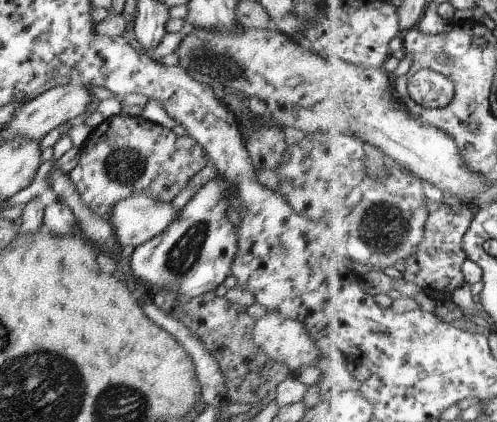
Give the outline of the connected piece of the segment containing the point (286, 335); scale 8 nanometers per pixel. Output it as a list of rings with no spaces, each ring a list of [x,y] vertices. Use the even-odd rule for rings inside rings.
[[[266,312],[252,326],[252,342],[267,354],[269,361],[277,360],[293,370],[307,368],[309,360],[321,356],[316,344],[307,334],[306,328],[298,320],[282,317],[275,312]]]

